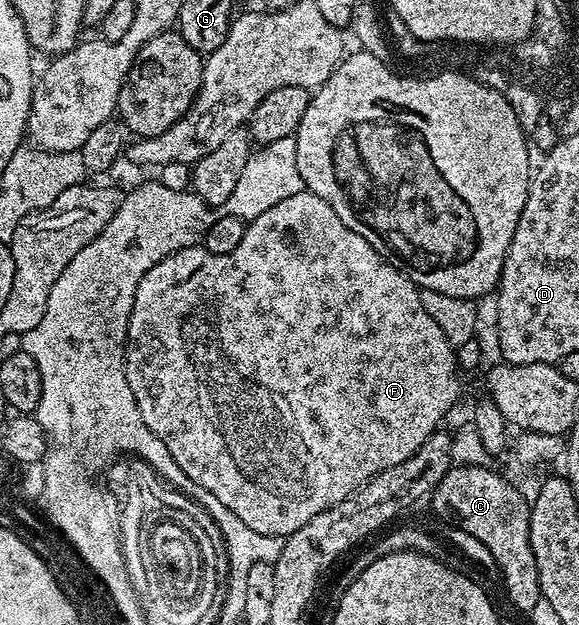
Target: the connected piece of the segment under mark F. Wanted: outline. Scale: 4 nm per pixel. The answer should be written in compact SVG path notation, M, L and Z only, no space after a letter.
M302 189L298 195L268 208L263 215L248 222L244 240L227 254L208 252L205 245L189 246L148 268L136 288L136 300L126 333L126 379L140 408L140 416L172 452L172 460L184 468L184 476L200 488L208 488L248 528L264 536L289 538L296 528L304 528L312 516L340 504L353 490L358 490L372 476L408 460L443 425L442 417L458 398L462 386L454 373L460 370L455 347L428 316L415 286L360 232L352 232L320 196Z

